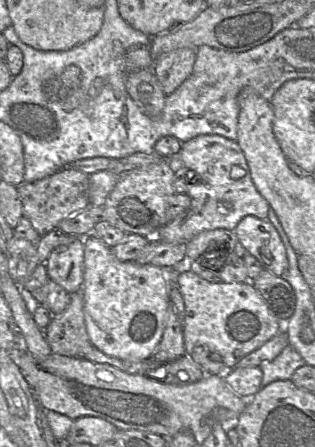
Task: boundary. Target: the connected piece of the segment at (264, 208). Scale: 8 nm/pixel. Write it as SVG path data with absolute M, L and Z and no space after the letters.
M216 134L198 135L182 143L177 159L179 166L187 167L196 174L194 182L187 192L191 200L190 206L174 220L160 227L154 236L151 237L150 242L188 243L202 231L213 229L234 231L238 223L248 215L255 216L259 219L268 219L270 205L254 185L244 152L236 140Z

